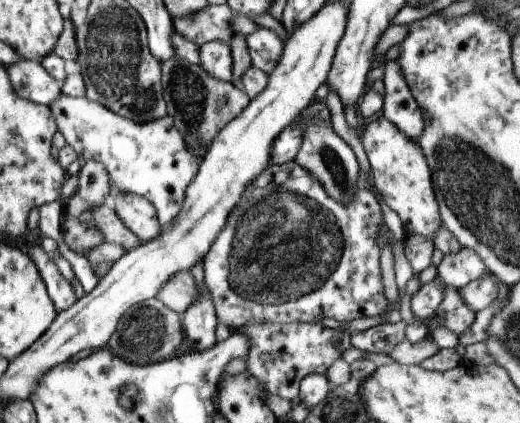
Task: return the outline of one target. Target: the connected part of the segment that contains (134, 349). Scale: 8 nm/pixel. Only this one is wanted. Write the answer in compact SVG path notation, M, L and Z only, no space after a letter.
M147 300L133 305L121 316L117 330L107 342L107 348L125 362L150 365L174 357L183 338L181 315L159 300Z

